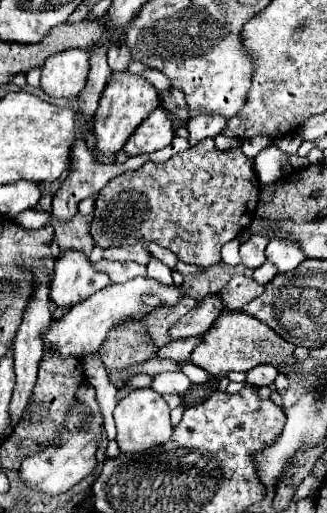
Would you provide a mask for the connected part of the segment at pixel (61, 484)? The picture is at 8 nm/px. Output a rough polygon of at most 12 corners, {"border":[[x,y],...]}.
{"border":[[95,389],[77,391],[83,421],[69,413],[57,447],[21,463],[21,479],[65,493],[95,467],[103,415]]}

